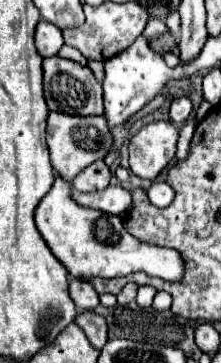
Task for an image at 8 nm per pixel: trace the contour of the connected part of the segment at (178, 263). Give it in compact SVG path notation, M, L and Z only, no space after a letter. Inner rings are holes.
M55 178L51 190L45 194L35 210L35 224L47 242L53 256L67 268L71 278L123 278L133 272L145 272L149 276L163 278L167 282L179 282L185 272L183 256L173 248L161 248L157 244L145 244L131 236L119 216L105 214L91 208L81 208L71 200L71 184L63 178ZM101 256L115 256L105 260ZM131 258L131 260L129 260ZM145 260L145 262L137 262Z

